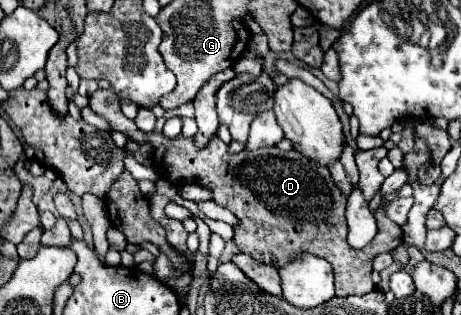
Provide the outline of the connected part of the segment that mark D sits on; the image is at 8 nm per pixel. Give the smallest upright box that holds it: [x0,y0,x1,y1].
[89,90,403,296]

